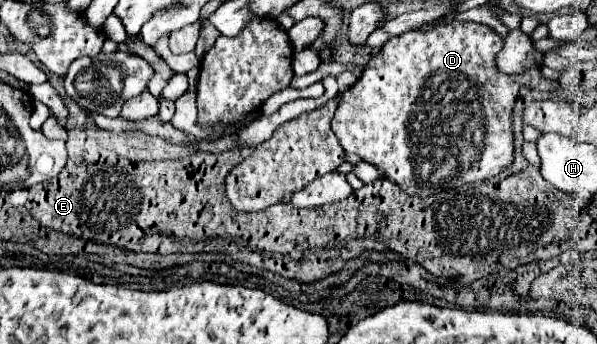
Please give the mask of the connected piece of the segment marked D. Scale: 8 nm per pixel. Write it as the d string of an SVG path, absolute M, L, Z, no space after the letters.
M455 20L437 24L435 30L413 30L393 36L381 52L371 58L357 84L341 94L341 104L331 122L339 144L345 152L377 166L385 178L399 184L409 196L433 196L447 188L497 176L513 162L511 116L521 86L539 92L561 88L559 82L547 80L539 68L521 74L501 72L495 64L495 56L501 48L503 38L489 26L477 22Z

